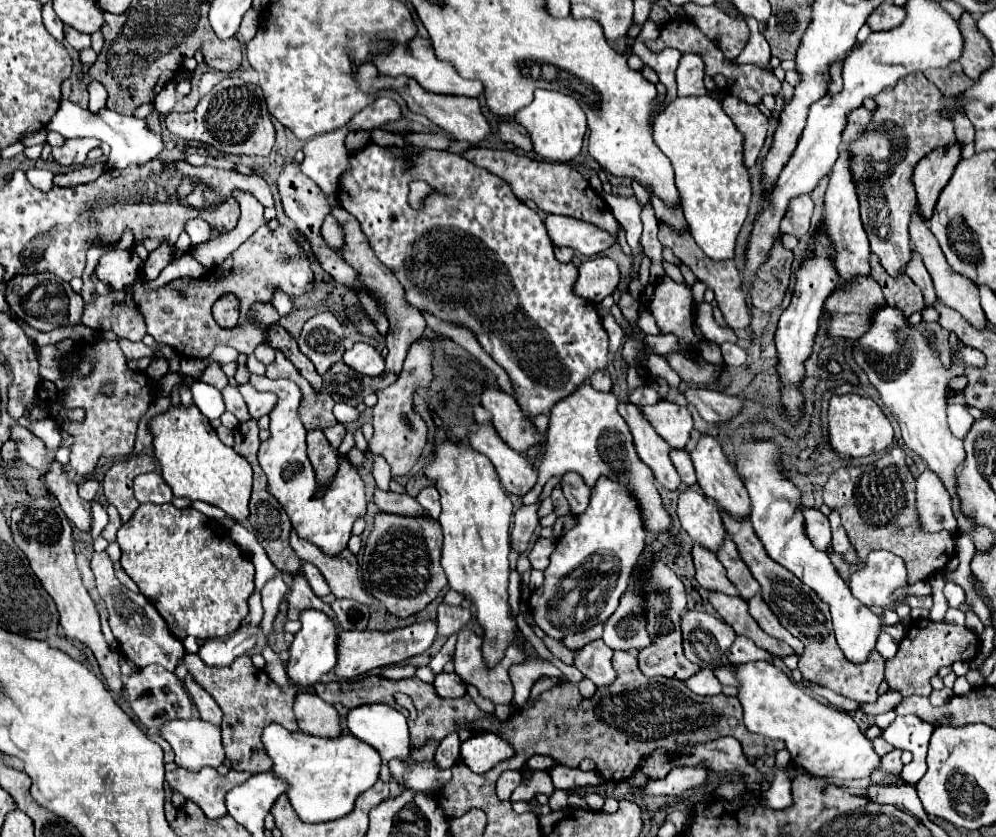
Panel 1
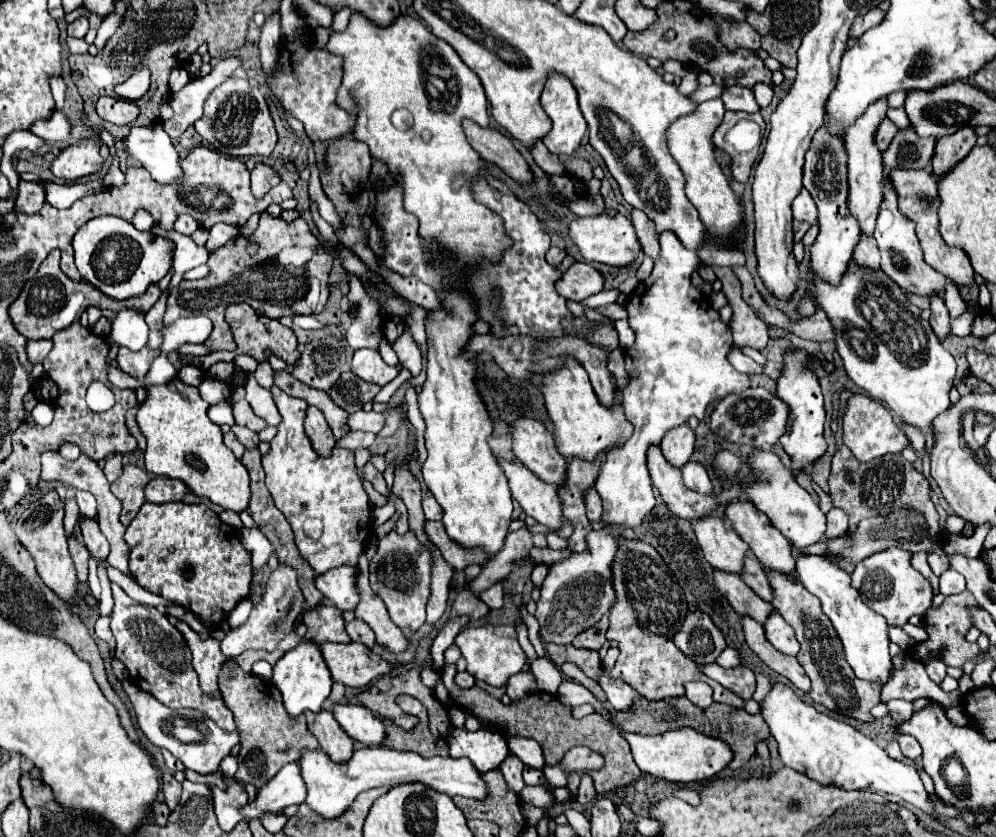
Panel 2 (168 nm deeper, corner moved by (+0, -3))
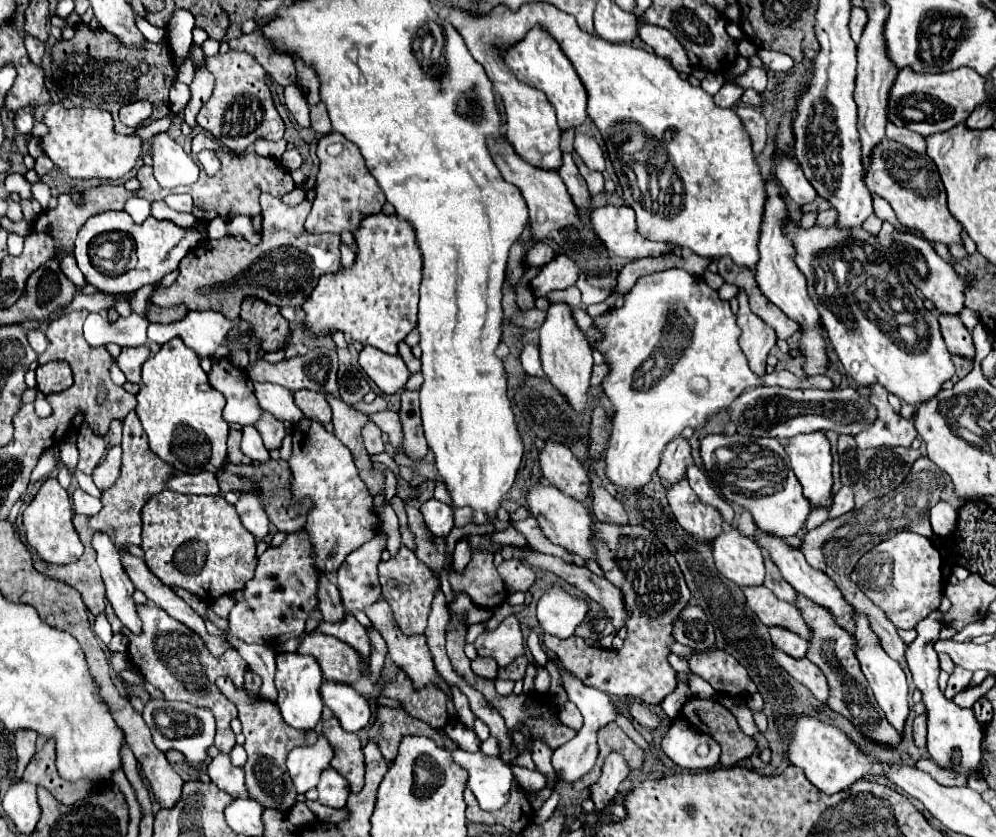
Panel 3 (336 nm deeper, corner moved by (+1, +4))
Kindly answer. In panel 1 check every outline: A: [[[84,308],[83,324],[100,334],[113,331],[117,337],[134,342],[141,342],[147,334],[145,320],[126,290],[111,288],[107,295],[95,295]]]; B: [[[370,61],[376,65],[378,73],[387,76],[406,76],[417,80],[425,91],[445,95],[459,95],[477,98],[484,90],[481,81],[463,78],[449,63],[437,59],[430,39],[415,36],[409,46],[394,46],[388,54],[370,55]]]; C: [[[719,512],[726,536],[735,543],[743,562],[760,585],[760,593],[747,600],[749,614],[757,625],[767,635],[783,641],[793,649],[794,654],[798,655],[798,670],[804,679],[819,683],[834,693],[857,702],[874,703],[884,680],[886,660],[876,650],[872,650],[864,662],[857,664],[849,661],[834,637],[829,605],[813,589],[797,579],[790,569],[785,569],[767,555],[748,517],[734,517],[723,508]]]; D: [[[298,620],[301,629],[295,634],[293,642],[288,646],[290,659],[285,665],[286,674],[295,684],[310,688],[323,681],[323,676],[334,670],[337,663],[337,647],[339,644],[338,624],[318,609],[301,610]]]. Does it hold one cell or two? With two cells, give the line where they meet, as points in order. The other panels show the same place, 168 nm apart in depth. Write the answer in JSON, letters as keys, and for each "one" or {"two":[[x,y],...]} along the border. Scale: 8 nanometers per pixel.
{"A":"one","B":"one","C":{"two":[[760,593],[761,598],[778,619],[778,622],[803,644],[803,651],[798,656]]},"D":"one"}

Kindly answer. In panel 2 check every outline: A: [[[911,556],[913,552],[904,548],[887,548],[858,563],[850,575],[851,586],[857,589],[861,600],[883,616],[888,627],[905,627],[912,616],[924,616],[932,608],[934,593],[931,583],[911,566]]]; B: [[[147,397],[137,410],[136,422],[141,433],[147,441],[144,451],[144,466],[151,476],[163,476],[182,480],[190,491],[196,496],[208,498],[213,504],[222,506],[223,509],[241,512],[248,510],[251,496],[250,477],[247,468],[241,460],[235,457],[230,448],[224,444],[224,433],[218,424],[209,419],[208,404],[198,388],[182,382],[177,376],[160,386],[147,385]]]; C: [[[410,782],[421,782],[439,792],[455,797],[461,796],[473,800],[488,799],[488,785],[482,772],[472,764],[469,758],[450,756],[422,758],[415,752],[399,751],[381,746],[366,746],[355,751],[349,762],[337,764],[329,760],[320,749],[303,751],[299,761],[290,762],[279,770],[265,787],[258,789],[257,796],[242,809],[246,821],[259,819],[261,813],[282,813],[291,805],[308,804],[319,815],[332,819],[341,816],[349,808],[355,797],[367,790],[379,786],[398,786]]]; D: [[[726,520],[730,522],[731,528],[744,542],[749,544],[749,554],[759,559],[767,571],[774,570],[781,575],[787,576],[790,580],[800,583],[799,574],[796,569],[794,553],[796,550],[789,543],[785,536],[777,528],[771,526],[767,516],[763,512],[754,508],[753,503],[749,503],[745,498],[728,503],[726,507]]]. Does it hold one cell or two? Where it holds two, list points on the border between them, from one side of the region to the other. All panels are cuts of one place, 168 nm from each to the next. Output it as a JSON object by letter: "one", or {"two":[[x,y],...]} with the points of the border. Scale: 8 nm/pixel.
{"A":"one","B":"one","C":{"two":[[299,761],[300,775],[306,786],[305,802]]},"D":"one"}

